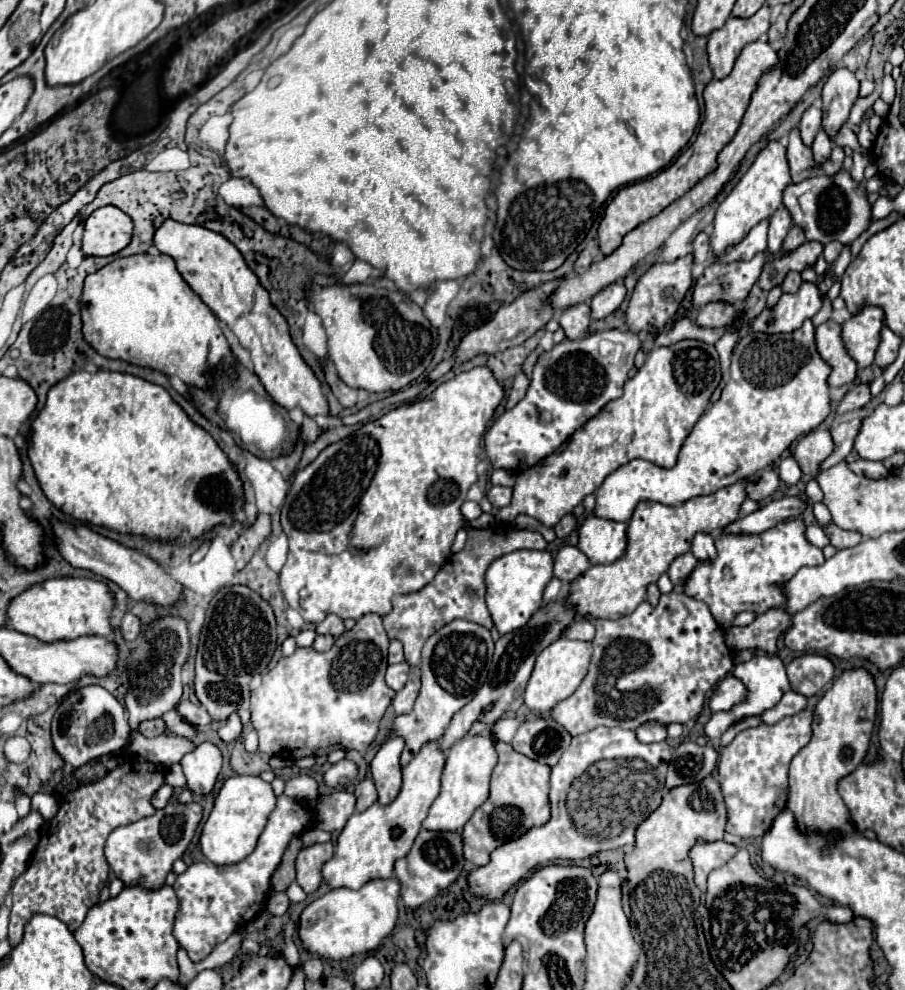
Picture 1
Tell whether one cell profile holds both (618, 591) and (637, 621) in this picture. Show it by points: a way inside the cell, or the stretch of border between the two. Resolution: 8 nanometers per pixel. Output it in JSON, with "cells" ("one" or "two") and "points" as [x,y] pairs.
{"cells":"two","points":[[587,618],[588,616],[593,616],[594,618],[620,619],[625,615],[633,613],[643,601],[647,600]]}

